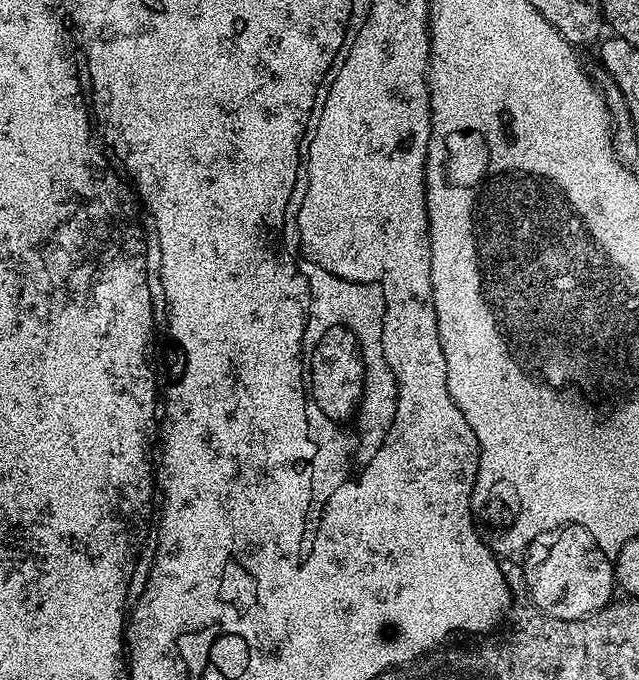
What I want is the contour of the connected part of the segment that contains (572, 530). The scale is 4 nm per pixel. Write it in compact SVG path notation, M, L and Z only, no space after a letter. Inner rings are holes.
M567 524L548 531L521 551L525 563L549 562L548 566L534 566L525 572L528 592L536 596L540 603L539 611L543 615L552 616L556 620L584 620L607 608L613 599L612 588L614 590L617 587L613 565L619 552L605 550L590 530L577 524Z

